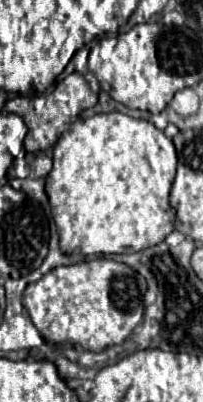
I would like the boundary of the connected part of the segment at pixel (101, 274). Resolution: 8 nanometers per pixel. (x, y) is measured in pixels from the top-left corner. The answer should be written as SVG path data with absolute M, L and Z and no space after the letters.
M95 258L73 266L61 266L41 276L37 282L27 284L23 292L23 306L27 308L31 322L35 324L35 328L39 328L39 334L43 336L45 342L53 344L71 342L83 346L89 352L101 352L109 346L121 344L143 318L145 308L141 302L141 294L137 290L135 276L137 272L133 268L109 258Z

